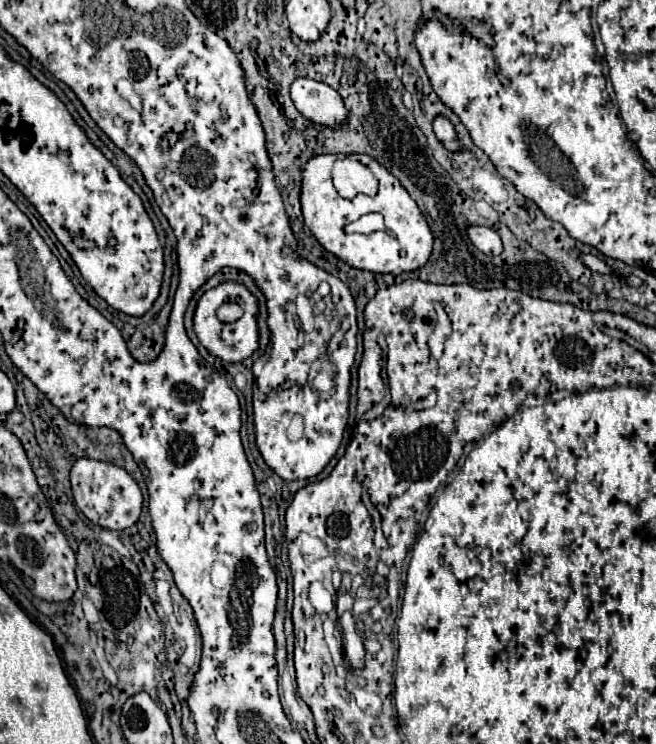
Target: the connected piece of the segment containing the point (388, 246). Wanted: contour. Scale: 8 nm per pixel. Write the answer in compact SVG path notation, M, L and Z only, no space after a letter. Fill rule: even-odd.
M315 156L303 166L301 208L303 208L305 224L311 228L317 242L325 250L329 250L331 254L335 254L345 264L349 264L357 270L397 276L401 272L411 272L411 270L423 268L433 250L433 234L431 234L421 210L417 208L415 200L407 194L407 190L399 184L399 180L387 168L383 168L371 156L353 156L353 160L365 164L375 174L375 178L379 180L377 196L375 198L361 196L361 198L353 198L353 200L341 198L331 182L331 168L336 159L335 156ZM369 212L383 214L385 226L387 226L387 230L391 230L391 234L383 231L373 232L369 235L345 232L345 226L349 222L357 220L363 214L369 214Z

